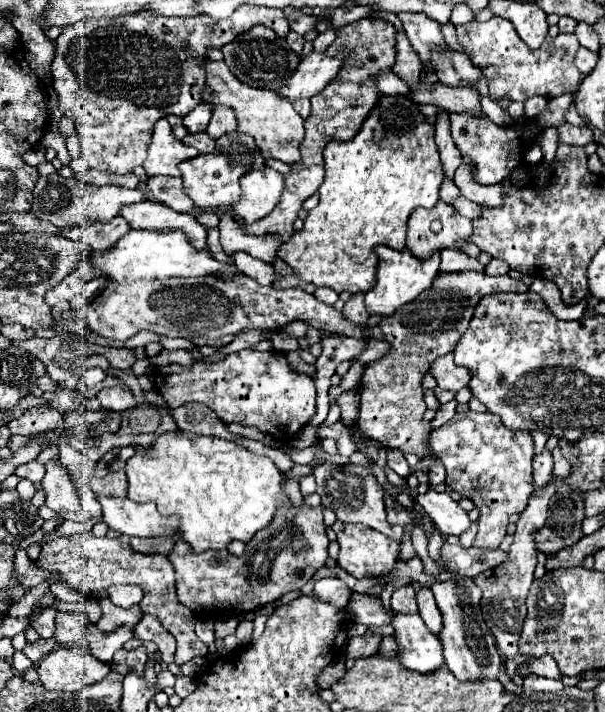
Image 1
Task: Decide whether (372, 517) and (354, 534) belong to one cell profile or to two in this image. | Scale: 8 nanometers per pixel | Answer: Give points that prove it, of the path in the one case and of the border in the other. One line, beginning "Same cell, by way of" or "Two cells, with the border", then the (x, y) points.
Two cells, with the border (337, 520), (343, 523), (366, 525), (394, 539), (399, 544)

